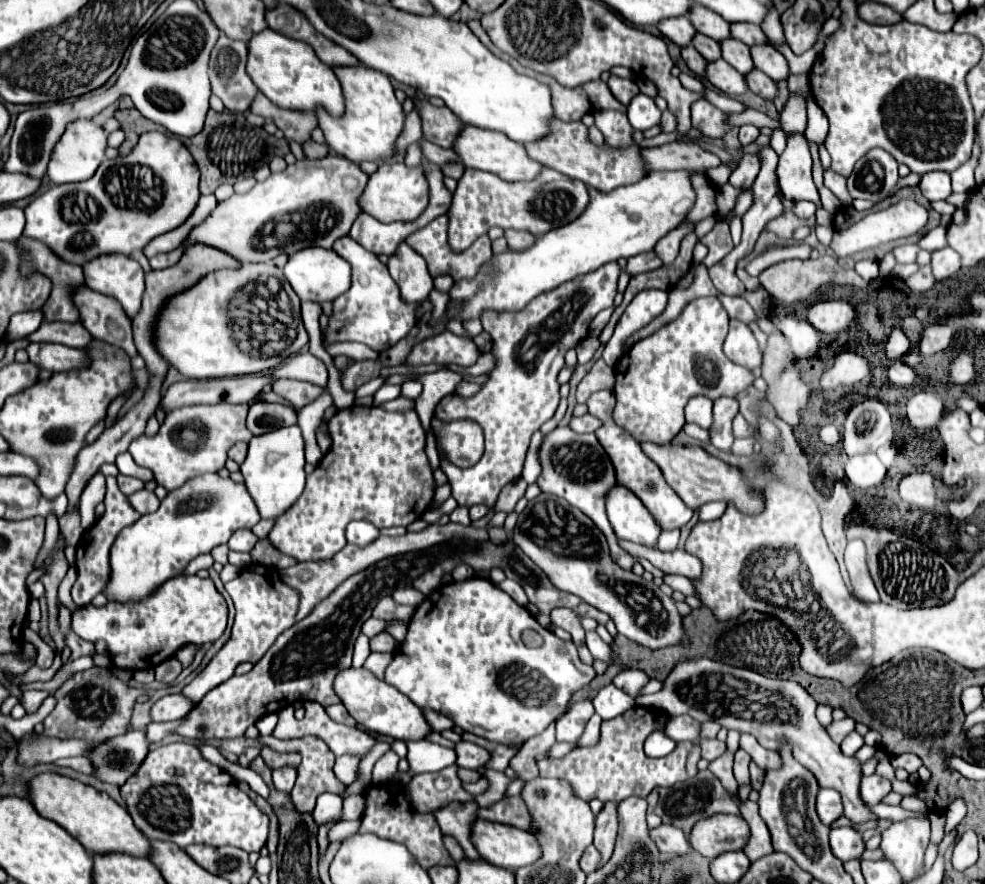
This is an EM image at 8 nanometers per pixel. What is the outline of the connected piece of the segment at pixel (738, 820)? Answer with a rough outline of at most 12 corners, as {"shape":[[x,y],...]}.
{"shape":[[739,815],[693,825],[689,845],[707,859],[743,849],[749,825]]}

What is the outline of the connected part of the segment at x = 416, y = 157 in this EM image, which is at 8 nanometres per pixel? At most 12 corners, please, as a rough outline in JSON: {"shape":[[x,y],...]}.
{"shape":[[417,143],[407,147],[405,163],[417,167],[423,161]]}

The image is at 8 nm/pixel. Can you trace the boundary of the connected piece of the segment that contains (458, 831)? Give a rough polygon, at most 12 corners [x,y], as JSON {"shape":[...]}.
{"shape":[[453,803],[433,811],[443,835],[453,835],[465,857],[477,859],[469,827],[479,805]]}

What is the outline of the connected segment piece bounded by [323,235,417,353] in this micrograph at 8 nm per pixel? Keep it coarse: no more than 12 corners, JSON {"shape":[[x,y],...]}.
{"shape":[[349,235],[333,249],[353,285],[333,301],[323,343],[381,353],[417,323],[417,305]]}

